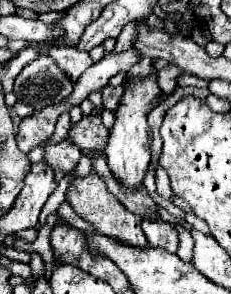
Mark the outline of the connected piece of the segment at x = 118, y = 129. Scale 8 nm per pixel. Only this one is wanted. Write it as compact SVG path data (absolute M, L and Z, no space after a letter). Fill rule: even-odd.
M157 70L151 72L151 76L143 80L131 78L125 86L125 94L121 98L121 106L117 108L117 120L109 132L109 140L105 146L105 158L111 174L115 180L125 186L125 188L141 188L143 178L147 174L149 162L151 162L151 136L149 136L149 126L147 126L147 114L153 108L155 98L163 94L157 86Z

